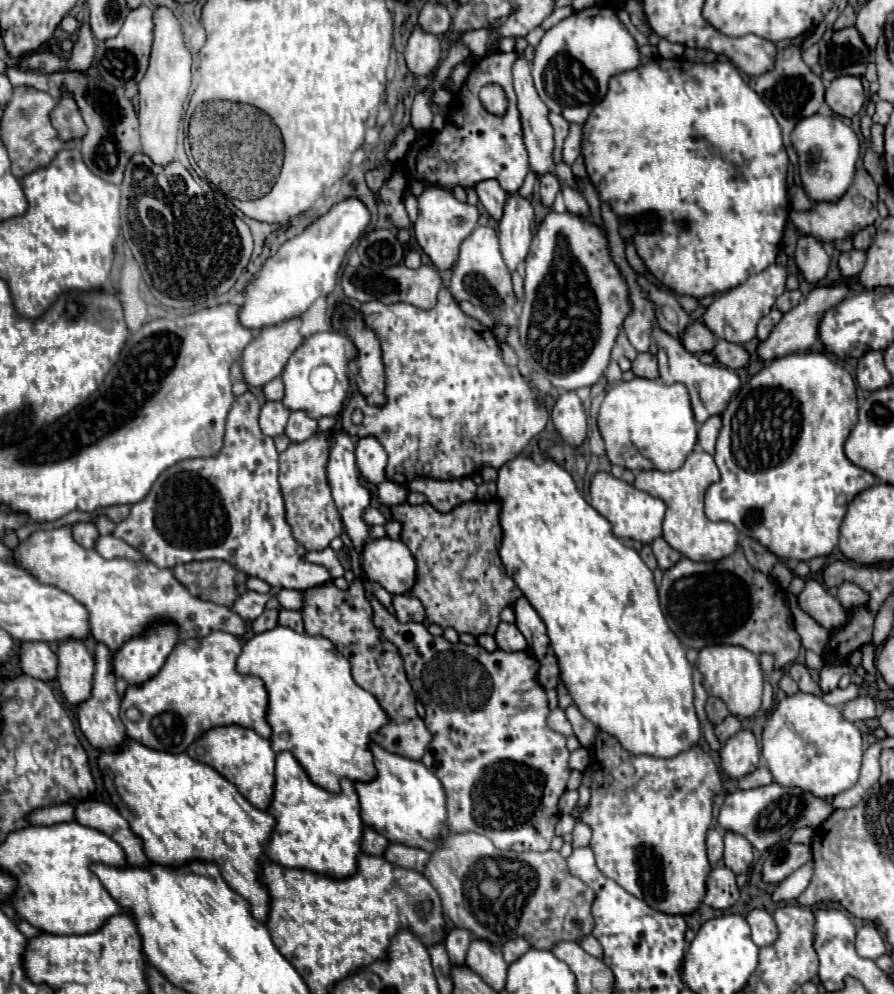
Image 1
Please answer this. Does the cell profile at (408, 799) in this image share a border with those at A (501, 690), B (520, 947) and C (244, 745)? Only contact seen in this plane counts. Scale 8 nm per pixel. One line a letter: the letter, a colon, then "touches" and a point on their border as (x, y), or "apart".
A: touches (441, 787)
B: apart
C: apart

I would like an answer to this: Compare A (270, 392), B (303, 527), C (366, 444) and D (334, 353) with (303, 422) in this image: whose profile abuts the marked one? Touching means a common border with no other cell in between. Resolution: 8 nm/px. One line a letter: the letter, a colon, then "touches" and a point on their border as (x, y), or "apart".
A: apart
B: touches (305, 439)
C: apart
D: touches (305, 413)

